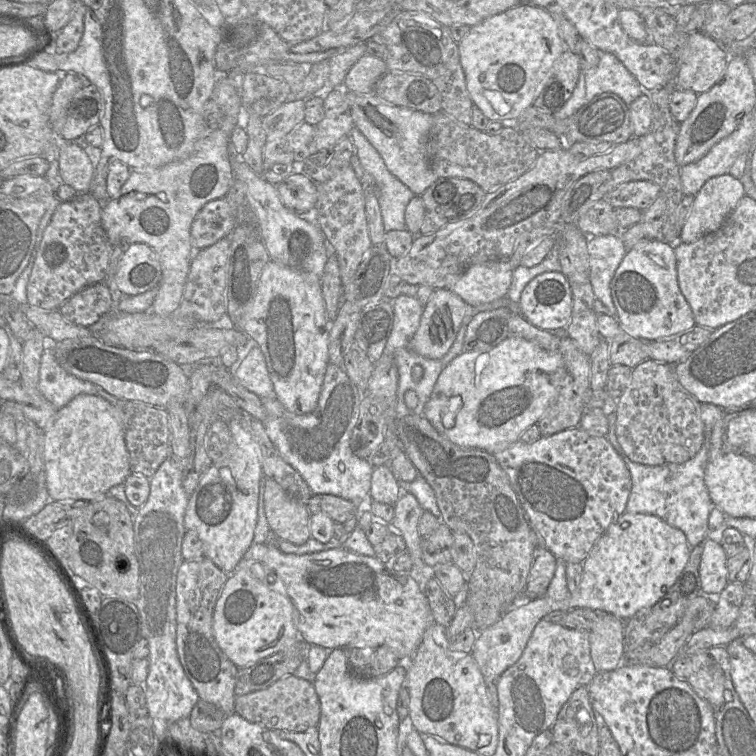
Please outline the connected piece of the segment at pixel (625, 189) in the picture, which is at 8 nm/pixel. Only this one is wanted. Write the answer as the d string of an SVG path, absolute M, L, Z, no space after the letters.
M645 180L630 181L608 192L603 199L613 208L630 207L646 210L660 194L658 185Z

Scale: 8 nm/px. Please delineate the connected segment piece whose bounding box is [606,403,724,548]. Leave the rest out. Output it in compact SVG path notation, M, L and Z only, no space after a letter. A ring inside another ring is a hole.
M701 404L701 420L704 424L704 442L697 454L682 464L667 463L658 466L631 461L619 445L615 433L616 410L609 414L607 439L621 456L631 475L631 492L626 505L628 513L655 515L669 525L680 529L691 548L703 543L709 534L708 518L714 504L705 486L704 475L708 462L711 433L724 410L714 404Z

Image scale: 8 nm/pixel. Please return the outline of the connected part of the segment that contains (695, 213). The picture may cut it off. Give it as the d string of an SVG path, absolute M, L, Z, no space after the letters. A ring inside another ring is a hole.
M729 173L707 180L695 195L679 241L692 243L720 229L744 196L742 183Z

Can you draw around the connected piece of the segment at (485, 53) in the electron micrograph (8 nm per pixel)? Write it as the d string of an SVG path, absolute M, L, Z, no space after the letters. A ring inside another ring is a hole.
M526 2L471 26L458 42L460 62L473 103L491 121L516 119L545 86L556 59L566 49L553 15Z

